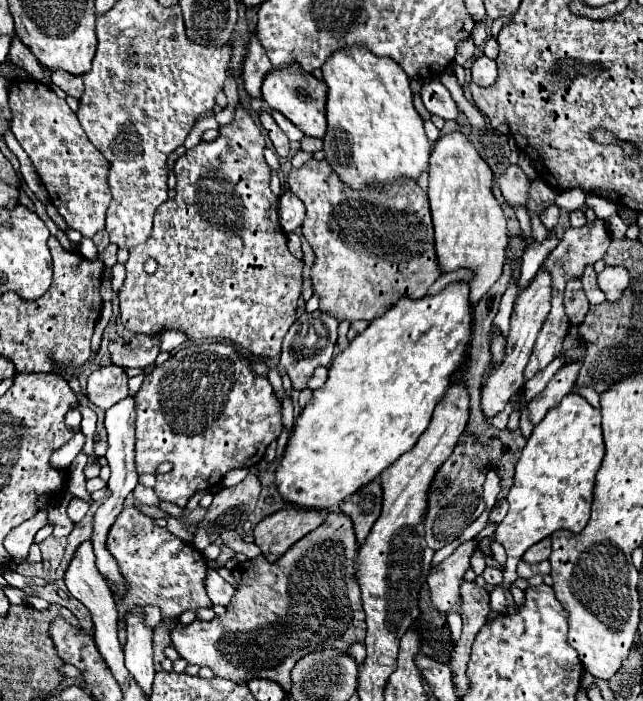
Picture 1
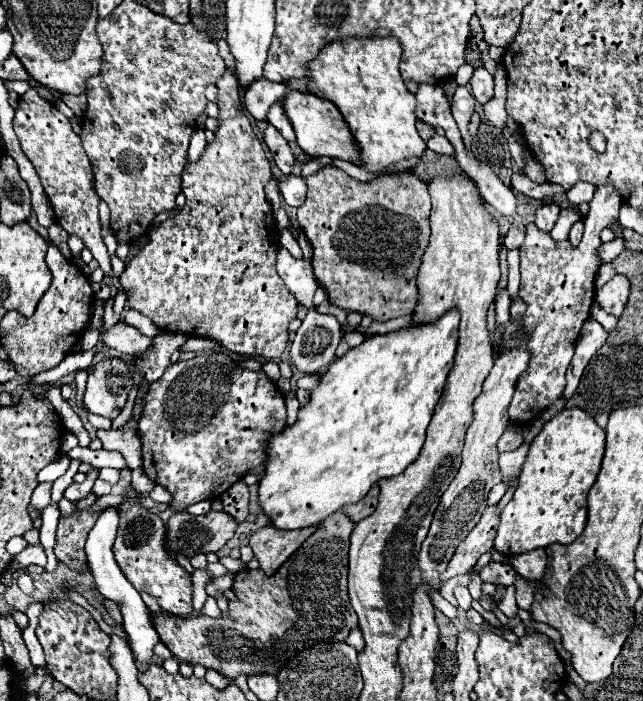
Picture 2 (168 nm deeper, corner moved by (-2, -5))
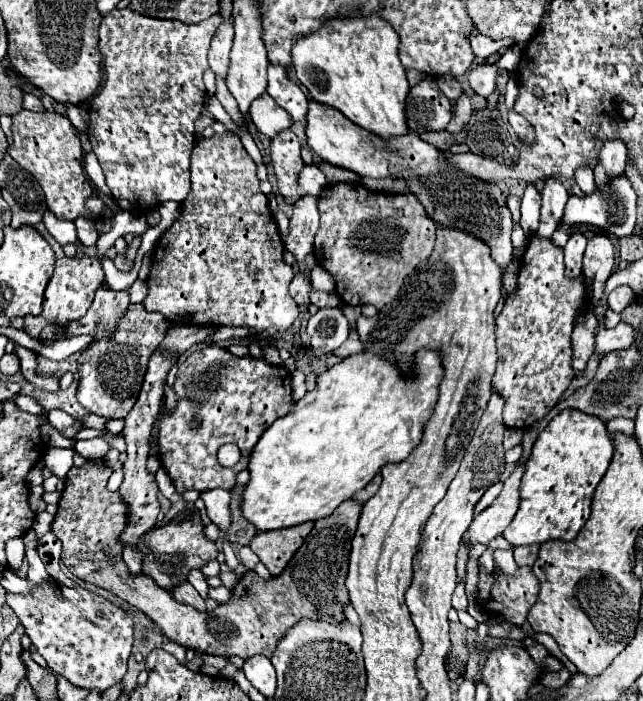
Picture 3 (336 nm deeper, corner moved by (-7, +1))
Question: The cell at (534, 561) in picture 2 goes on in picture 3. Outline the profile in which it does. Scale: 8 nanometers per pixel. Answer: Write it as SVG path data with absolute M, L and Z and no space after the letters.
M518 546L514 548L514 560L518 566L532 566L538 558L538 546Z

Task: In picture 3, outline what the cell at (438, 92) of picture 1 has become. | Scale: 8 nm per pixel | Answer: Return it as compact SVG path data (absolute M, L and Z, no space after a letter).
M430 78L410 88L406 98L406 124L414 134L446 130L452 116L450 100Z

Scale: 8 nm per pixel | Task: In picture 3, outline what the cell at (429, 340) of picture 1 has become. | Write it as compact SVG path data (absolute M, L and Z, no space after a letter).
M420 350L414 362L414 376L404 378L394 362L372 352L358 352L322 372L316 388L306 392L306 396L298 400L286 416L278 418L254 446L248 462L250 480L240 500L242 516L258 532L326 518L344 500L352 498L354 492L362 490L384 464L402 462L422 438L422 428L434 410L438 384L444 372L440 354L434 350Z

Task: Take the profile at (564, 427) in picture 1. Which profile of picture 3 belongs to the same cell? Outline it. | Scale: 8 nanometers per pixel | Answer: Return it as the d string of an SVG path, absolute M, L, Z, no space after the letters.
M562 410L550 420L534 442L520 484L520 508L504 530L504 538L516 548L548 540L574 540L590 516L590 502L614 454L606 424L578 410Z

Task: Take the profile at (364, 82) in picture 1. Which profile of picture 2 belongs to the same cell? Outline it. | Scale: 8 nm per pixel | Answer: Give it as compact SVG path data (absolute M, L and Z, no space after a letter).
M351 38L351 40L333 40L333 44L325 46L319 56L309 64L309 92L315 92L321 98L331 100L339 112L343 114L351 136L359 148L361 168L371 174L385 172L391 164L409 158L421 158L425 152L425 142L419 136L415 124L415 96L405 88L405 82L399 72L401 62L401 46L397 40L385 38Z

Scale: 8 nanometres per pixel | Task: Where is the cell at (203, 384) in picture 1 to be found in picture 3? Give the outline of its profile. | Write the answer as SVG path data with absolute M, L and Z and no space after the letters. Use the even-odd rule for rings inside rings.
M216 344L204 350L192 352L178 366L174 392L178 396L178 408L174 414L162 414L160 418L160 460L168 470L176 490L232 490L236 474L248 468L248 458L262 432L280 416L286 416L292 408L290 396L290 370L286 366L272 366L262 358L232 356L226 348ZM194 418L200 418L200 426L194 426ZM222 444L236 444L242 458L236 466L224 468L216 460L216 452Z

